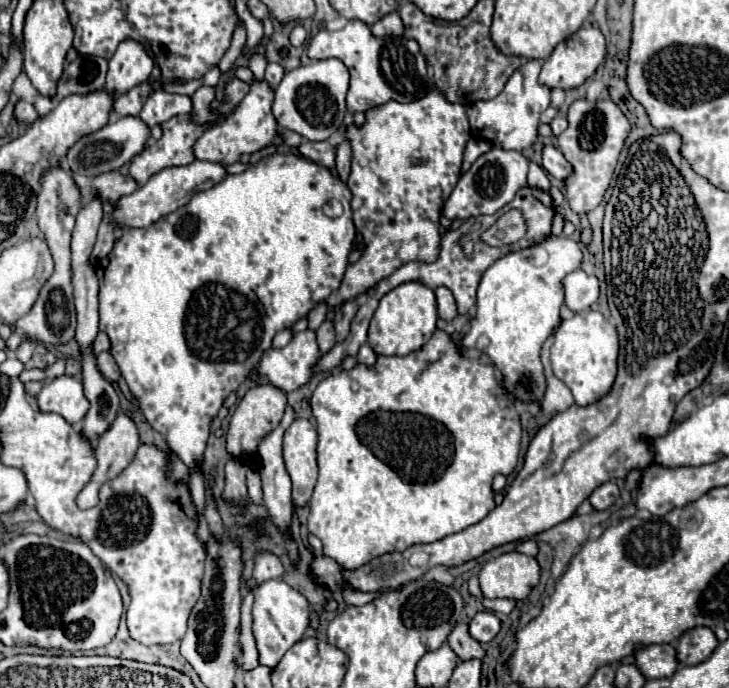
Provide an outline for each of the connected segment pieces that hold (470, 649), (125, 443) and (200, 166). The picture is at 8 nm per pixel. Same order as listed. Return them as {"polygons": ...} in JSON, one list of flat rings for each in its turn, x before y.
{"polygons":[[[458,624,450,636,448,636,448,644,450,648,456,652,456,656,460,660,472,660,472,658,484,658,486,650,480,642,476,642,470,634,468,634,468,626,466,624]],[[118,414,112,426,100,434,94,442,94,456,98,468,92,476,92,482,78,494,78,506,82,510,98,504,98,488,102,482,118,476,134,458,140,444,140,434,136,422,128,414]],[[194,160,192,164,180,166,180,168,164,168,162,172,154,174,136,192,132,192,130,196,124,196,120,204,112,210,112,216,116,224,122,224,124,228,150,226,164,214,170,214,172,210,178,210,180,206,184,206,184,202,188,202,188,198,192,198,196,190,208,190,208,186,216,186,216,182,220,182,220,178,226,178,226,176,228,172,222,164,212,164,212,162,202,162,202,160]]]}

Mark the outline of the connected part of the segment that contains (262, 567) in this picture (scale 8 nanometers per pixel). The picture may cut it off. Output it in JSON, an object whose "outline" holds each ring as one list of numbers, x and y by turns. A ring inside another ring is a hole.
{"outline":[[262,552,256,556,256,568,254,568,256,586,260,586,260,582,266,582,272,576,282,578,282,574,284,574,284,566,278,560,278,556,274,556,270,552]]}

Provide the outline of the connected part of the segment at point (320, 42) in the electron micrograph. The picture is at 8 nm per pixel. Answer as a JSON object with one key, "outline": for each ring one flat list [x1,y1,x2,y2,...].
{"outline":[[350,20,342,30,320,30,308,44,306,50,312,60,338,58,346,64,352,76,352,90,348,94,348,112,368,112,372,106,382,106,384,102,414,102,416,98,424,98,434,90,434,78,428,72,428,62,424,54,420,54,420,46,416,40,408,40,402,36,378,38,370,32,370,26,360,20]]}

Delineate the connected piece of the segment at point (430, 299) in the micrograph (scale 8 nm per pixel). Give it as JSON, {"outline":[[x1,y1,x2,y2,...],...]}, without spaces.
{"outline":[[406,282,382,296,368,330,368,344,376,354,382,356,408,356,414,350,420,350,436,330,438,310,434,290,420,282]]}

